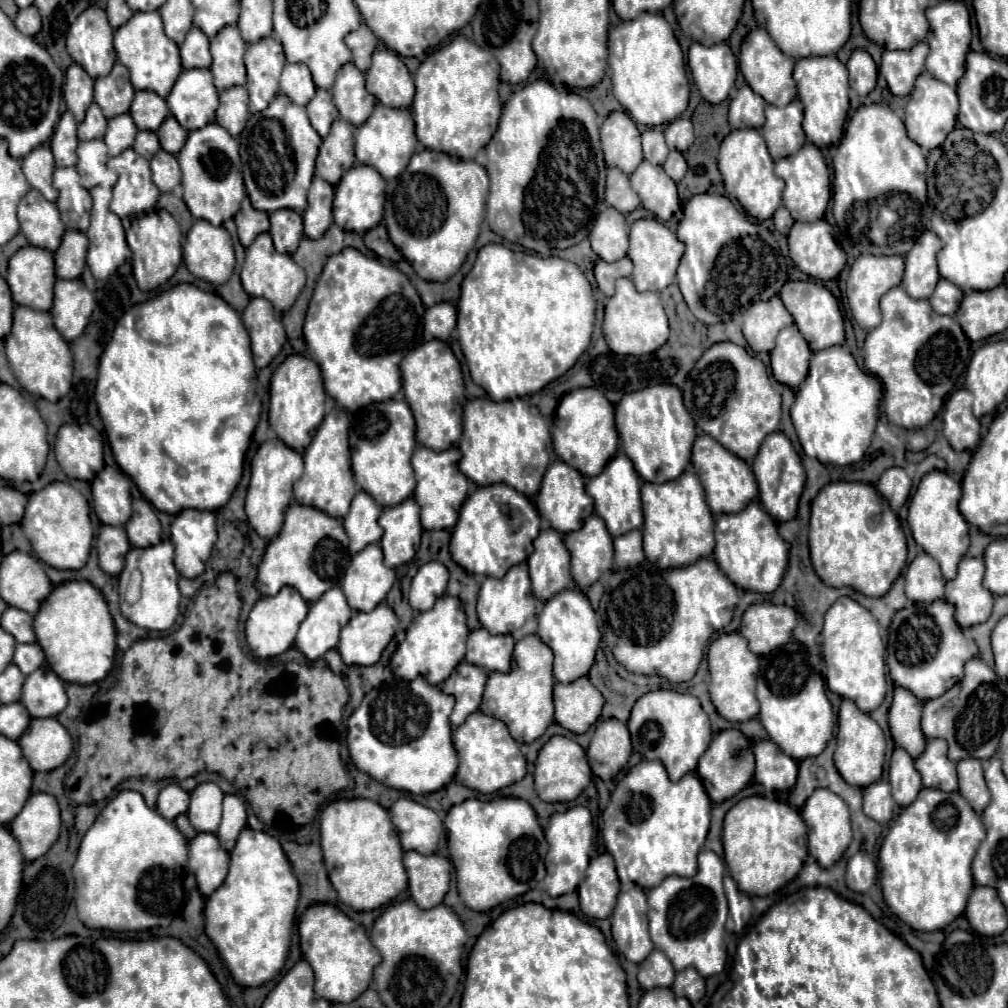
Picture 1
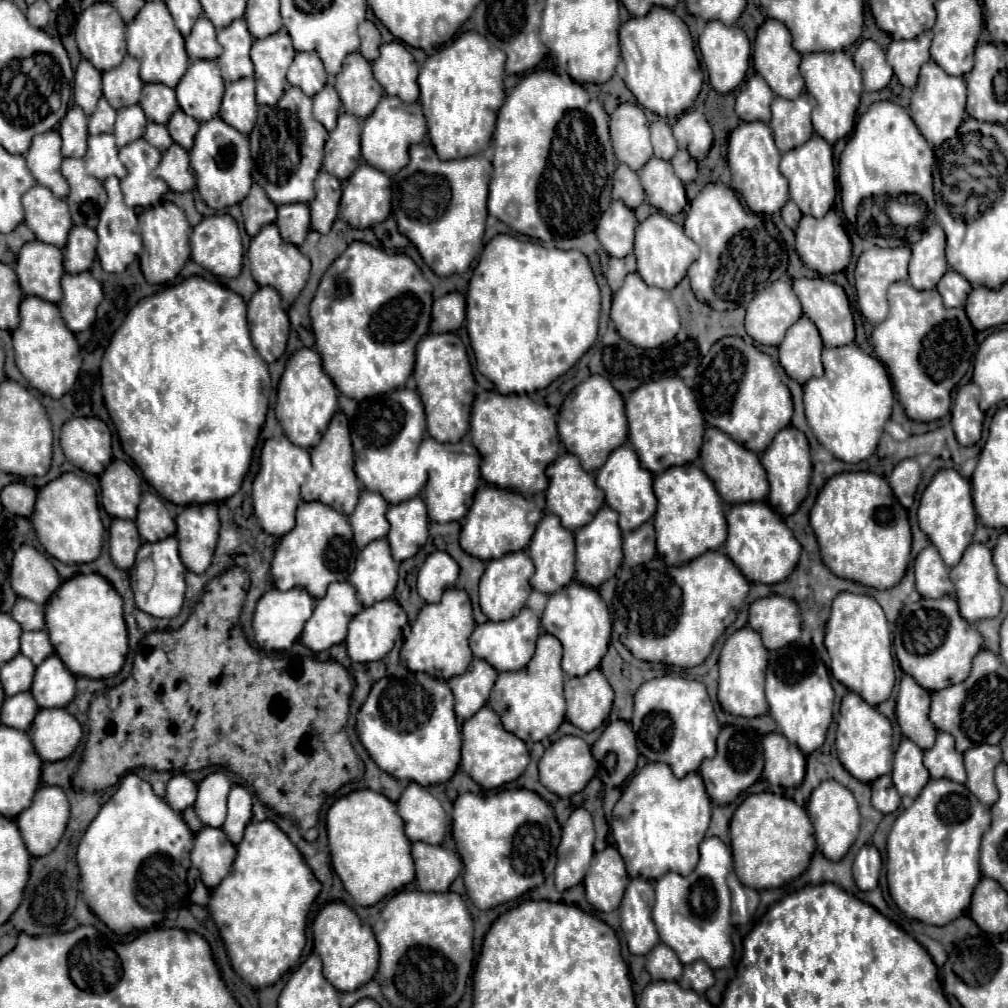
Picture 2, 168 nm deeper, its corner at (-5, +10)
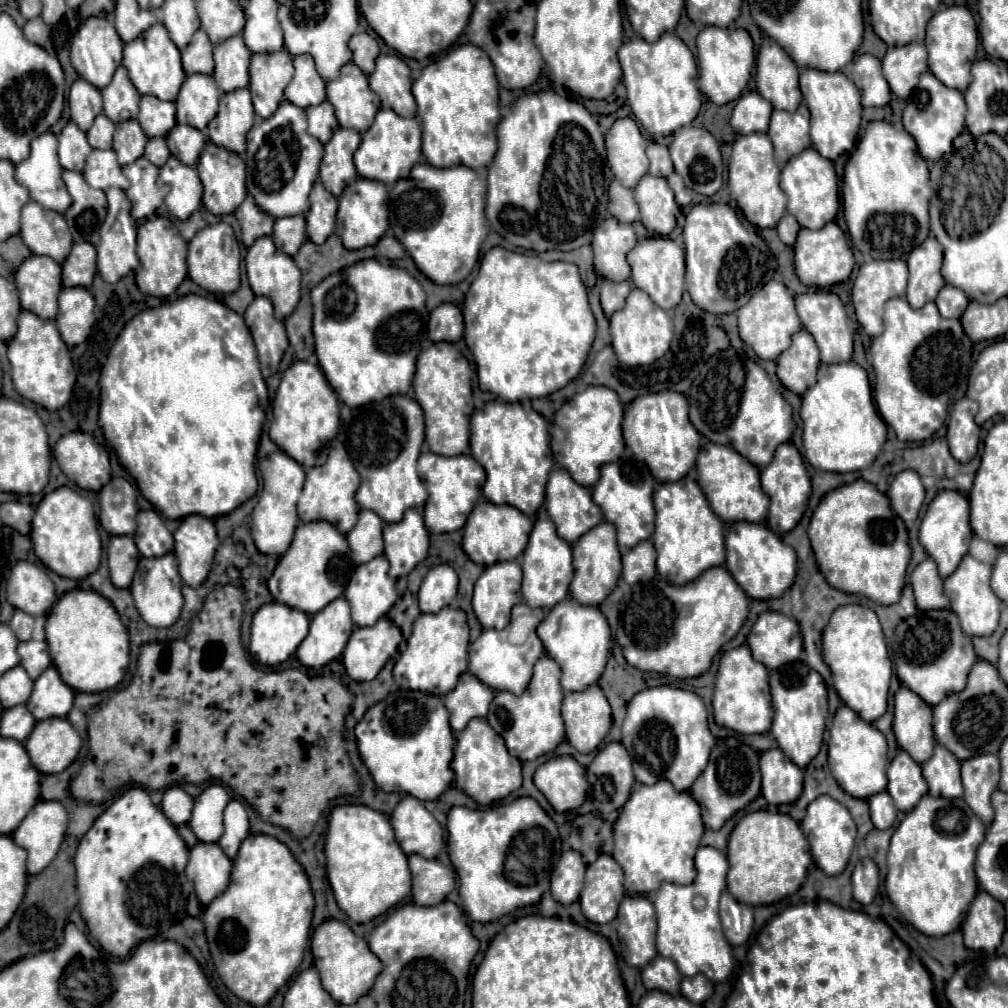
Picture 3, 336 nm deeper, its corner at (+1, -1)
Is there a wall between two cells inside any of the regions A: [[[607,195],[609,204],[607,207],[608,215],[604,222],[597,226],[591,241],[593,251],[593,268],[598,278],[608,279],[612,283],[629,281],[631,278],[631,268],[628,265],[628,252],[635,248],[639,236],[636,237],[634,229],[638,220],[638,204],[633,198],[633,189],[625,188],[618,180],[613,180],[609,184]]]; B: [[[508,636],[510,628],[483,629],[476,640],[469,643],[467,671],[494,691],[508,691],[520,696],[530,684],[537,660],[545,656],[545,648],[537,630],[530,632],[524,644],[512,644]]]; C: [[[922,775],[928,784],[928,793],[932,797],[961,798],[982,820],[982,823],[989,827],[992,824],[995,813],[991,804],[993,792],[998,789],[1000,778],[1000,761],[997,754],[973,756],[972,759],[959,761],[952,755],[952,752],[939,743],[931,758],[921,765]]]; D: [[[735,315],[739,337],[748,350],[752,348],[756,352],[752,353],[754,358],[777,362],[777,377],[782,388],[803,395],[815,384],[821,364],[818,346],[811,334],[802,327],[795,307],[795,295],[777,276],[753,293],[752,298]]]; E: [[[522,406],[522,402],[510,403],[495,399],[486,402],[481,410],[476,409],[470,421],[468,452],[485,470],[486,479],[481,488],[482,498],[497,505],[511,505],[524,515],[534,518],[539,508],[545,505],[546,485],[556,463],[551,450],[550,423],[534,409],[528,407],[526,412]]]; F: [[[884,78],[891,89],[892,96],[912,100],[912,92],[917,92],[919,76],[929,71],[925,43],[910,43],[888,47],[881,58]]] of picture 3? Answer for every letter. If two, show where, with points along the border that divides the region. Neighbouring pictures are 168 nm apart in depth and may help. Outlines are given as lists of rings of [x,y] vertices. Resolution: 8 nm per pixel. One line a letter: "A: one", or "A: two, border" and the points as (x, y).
A: two, border (608, 214), (613, 215), (622, 223), (633, 225)
B: one
C: two, border (961, 761), (960, 781), (963, 796)
D: two, border (802, 328), (790, 337), (788, 346), (778, 356), (777, 361)
E: one
F: one

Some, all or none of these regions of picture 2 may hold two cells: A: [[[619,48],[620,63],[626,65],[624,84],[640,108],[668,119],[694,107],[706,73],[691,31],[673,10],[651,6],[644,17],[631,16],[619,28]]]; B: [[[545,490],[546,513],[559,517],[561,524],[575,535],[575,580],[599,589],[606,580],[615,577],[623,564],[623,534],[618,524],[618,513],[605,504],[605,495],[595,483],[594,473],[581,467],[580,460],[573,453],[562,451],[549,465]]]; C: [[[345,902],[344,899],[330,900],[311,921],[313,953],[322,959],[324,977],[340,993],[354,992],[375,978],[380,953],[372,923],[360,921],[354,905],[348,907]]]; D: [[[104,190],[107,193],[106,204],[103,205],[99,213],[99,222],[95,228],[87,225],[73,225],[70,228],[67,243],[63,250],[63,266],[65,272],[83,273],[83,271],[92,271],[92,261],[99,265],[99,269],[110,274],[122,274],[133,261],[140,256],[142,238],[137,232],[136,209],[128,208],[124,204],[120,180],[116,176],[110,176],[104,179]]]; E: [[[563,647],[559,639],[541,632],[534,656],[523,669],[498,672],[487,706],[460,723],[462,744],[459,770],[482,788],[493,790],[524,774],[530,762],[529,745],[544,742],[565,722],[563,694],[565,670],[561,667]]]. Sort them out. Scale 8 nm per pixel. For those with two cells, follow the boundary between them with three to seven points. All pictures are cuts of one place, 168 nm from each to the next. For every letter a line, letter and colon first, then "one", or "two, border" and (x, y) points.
A: one
B: two, border (605, 504), (593, 515), (588, 523), (573, 532)
C: one
D: two, border (95, 228), (94, 230), (97, 235), (95, 246), (96, 260)
E: two, border (487, 706), (496, 713), (502, 724), (510, 732), (521, 738), (528, 745)

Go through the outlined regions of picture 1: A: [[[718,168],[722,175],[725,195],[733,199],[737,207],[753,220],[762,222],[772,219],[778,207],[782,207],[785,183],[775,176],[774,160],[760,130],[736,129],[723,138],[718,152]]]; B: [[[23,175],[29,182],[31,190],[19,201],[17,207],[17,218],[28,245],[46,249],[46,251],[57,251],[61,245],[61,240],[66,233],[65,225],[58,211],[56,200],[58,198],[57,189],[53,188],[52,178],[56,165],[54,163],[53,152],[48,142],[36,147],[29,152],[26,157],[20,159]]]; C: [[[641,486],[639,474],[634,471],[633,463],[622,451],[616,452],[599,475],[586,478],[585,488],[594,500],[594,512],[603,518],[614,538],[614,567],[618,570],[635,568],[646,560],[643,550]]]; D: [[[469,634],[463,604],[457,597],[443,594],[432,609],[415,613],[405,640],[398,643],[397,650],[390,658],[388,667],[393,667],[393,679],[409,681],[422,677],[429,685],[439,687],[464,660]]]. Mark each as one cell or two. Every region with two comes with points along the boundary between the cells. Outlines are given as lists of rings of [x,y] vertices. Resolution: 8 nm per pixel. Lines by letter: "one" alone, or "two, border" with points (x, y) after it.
A: one
B: two, border (31, 188), (38, 190), (46, 198), (55, 202)
C: two, border (641, 530), (633, 528), (614, 538)
D: one

